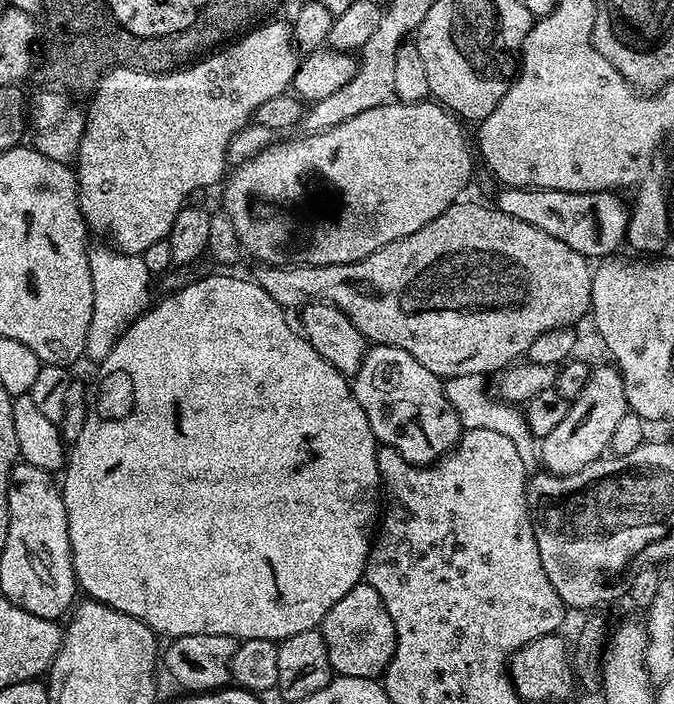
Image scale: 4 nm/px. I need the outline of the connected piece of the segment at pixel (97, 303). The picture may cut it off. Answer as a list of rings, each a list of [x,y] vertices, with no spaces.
[[[93,245],[88,251],[91,282],[94,289],[94,310],[90,330],[87,331],[85,357],[99,364],[116,345],[119,336],[149,307],[152,273],[146,268],[141,255],[118,252],[115,247]]]

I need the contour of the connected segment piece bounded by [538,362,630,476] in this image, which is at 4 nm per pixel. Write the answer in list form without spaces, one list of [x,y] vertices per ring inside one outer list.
[[[607,363],[592,368],[582,394],[569,403],[566,418],[539,441],[539,463],[556,476],[574,474],[601,459],[611,449],[618,422],[630,411],[622,374],[615,363]]]

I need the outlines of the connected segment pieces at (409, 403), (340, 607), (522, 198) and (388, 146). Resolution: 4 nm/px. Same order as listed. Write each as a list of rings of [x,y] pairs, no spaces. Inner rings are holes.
[[[372,344],[350,383],[377,441],[383,447],[398,450],[406,462],[421,466],[434,464],[460,441],[462,425],[450,398],[446,398],[444,380],[426,370],[426,366],[422,366],[418,358],[406,354],[406,350]]]
[[[363,582],[353,586],[350,594],[338,598],[338,602],[334,602],[334,606],[330,606],[324,623],[318,630],[324,635],[326,654],[330,654],[330,666],[336,676],[353,676],[367,680],[383,677],[396,649],[394,622],[390,618],[390,614],[386,614],[386,606],[382,602],[382,598],[378,598],[378,590],[374,590],[374,586]]]
[[[509,188],[499,189],[494,206],[518,222],[530,222],[538,230],[546,230],[550,238],[566,242],[570,250],[589,258],[603,258],[613,255],[616,248],[630,232],[630,208],[619,200],[615,191],[606,192],[563,192],[549,188]],[[596,256],[596,257],[595,257]]]
[[[431,99],[426,100],[410,100],[407,102],[389,102],[382,106],[374,106],[374,110],[362,110],[362,114],[354,114],[354,118],[350,118],[346,122],[342,122],[338,126],[328,128],[325,132],[314,132],[311,134],[300,134],[297,140],[284,140],[281,144],[272,144],[269,148],[261,150],[257,156],[252,156],[249,160],[244,160],[236,169],[231,169],[230,175],[227,177],[224,188],[224,206],[222,206],[222,212],[229,216],[230,222],[234,222],[234,230],[238,234],[240,239],[241,249],[245,253],[248,252],[256,259],[256,262],[260,264],[292,264],[293,262],[298,264],[356,264],[362,258],[366,258],[370,254],[374,254],[374,250],[378,250],[382,246],[386,246],[390,242],[394,242],[398,238],[406,238],[410,234],[414,234],[414,230],[422,230],[422,226],[426,226],[426,222],[434,222],[434,218],[438,218],[438,214],[442,214],[448,207],[454,203],[457,203],[461,199],[460,196],[464,192],[464,187],[468,184],[468,179],[472,176],[472,156],[474,160],[474,152],[468,149],[468,140],[464,137],[461,121],[457,119],[453,113],[449,112],[443,104],[439,102],[433,102]]]

